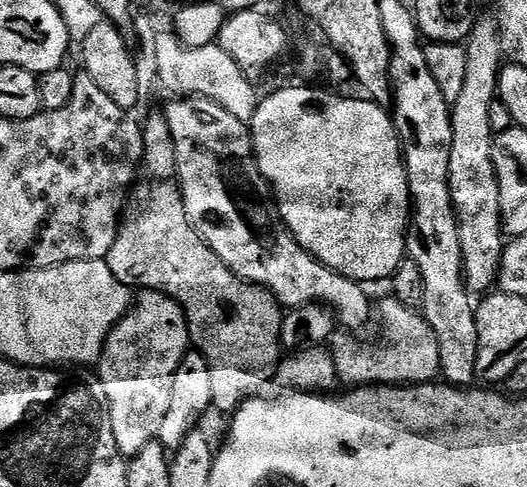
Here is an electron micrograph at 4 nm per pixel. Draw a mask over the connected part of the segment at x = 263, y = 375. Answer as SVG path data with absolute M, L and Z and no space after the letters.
M163 113L152 114L143 125L145 140L144 174L141 179L142 195L138 203L129 207L118 232L118 239L112 252L106 259L107 266L116 276L120 284L131 290L143 290L168 295L182 306L186 314L186 325L190 328L191 343L197 353L208 360L212 372L213 407L216 410L232 414L244 404L247 399L259 395L268 382L273 383L278 373L278 364L284 357L281 330L284 321L284 307L269 290L263 286L255 286L237 278L204 244L204 240L190 226L190 221L184 208L182 188L176 178L178 157L174 154L174 140L171 129Z

